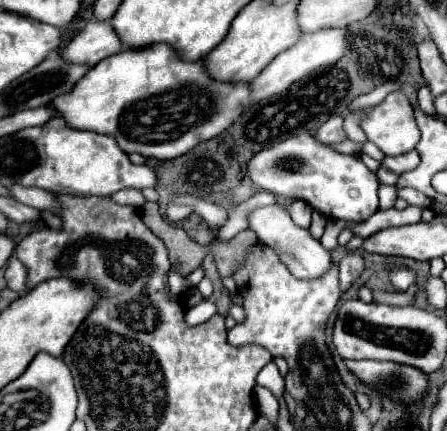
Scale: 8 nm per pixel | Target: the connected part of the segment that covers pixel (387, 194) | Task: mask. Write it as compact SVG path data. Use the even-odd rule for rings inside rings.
M381 184L379 186L379 200L381 200L381 210L389 210L389 208L393 208L393 204L395 204L395 200L397 200L397 188L395 186L385 186L385 184Z

